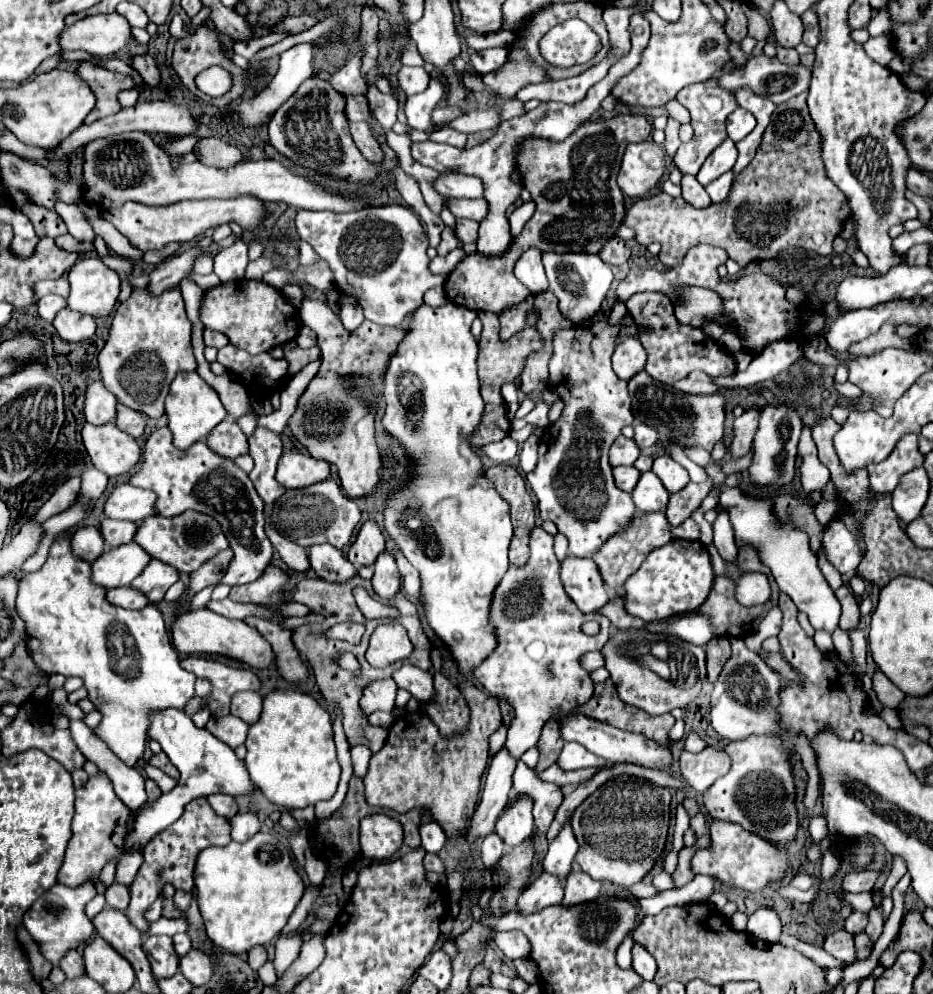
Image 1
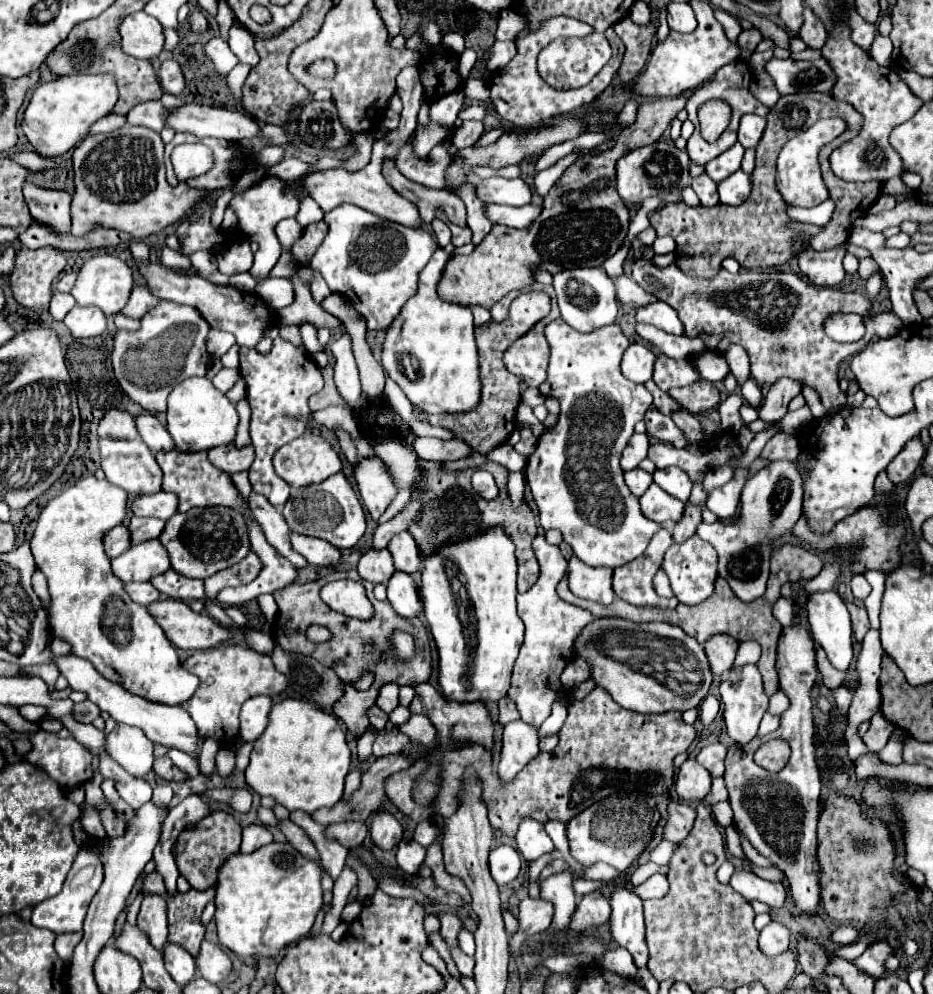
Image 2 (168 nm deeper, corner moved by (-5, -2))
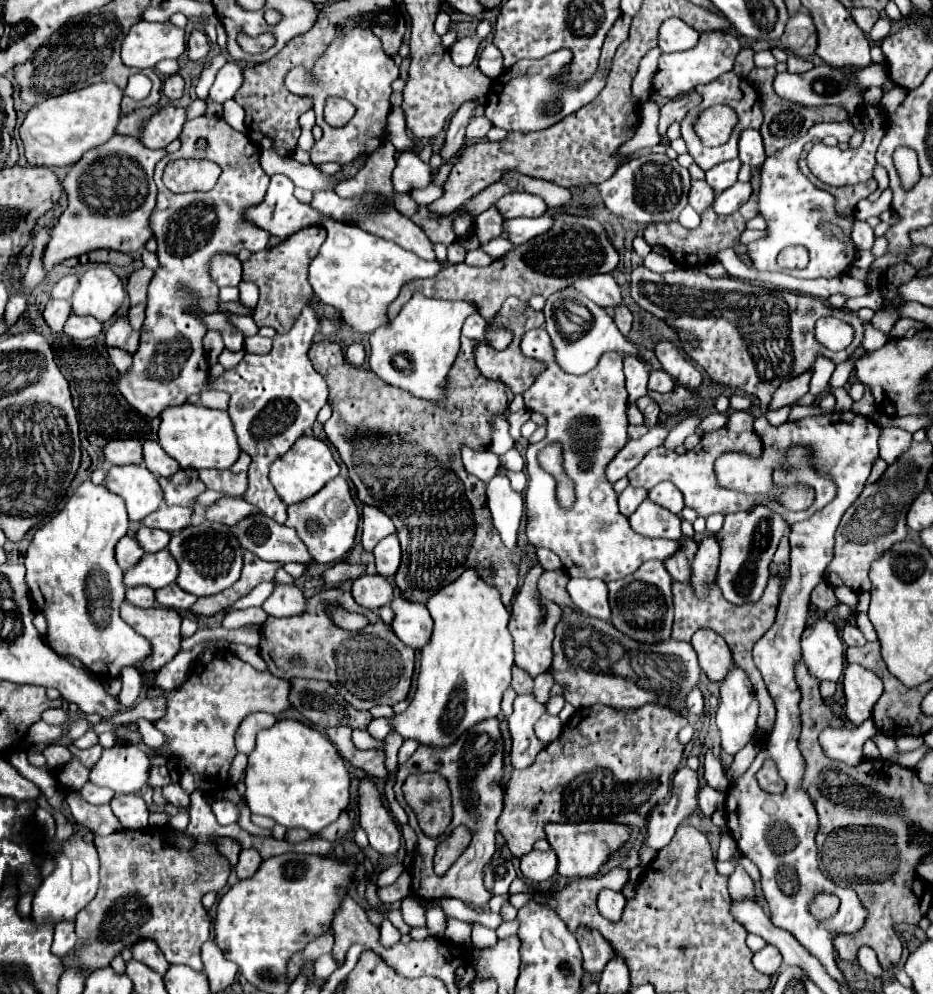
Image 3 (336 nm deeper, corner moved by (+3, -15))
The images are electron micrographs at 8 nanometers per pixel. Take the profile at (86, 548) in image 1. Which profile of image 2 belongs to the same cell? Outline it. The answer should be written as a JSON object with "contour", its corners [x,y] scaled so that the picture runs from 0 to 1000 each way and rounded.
{"contour":[[[126,527],[126,529],[122,529],[120,533],[116,533],[111,537],[111,553],[114,553],[116,561],[129,559],[137,551],[139,551],[139,537],[137,537],[135,529]]]}

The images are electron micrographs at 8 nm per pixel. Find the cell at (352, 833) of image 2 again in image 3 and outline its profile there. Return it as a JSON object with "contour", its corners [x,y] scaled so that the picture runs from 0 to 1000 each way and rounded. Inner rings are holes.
{"contour":[[[208,796],[206,800],[206,808],[204,808],[204,832],[199,832],[197,836],[189,836],[184,832],[176,832],[176,834],[165,834],[165,832],[156,832],[156,834],[129,834],[120,840],[114,842],[103,842],[103,854],[107,858],[107,894],[103,898],[103,902],[99,904],[99,908],[94,908],[94,912],[90,912],[84,921],[81,921],[81,941],[84,941],[84,949],[81,953],[69,963],[69,971],[71,973],[79,973],[79,975],[90,975],[94,979],[116,973],[118,967],[131,959],[131,955],[139,955],[144,949],[152,947],[152,945],[163,945],[167,947],[167,951],[171,953],[171,957],[176,959],[176,963],[180,965],[180,969],[191,971],[204,971],[210,977],[217,977],[217,967],[214,967],[214,949],[219,949],[225,943],[225,923],[223,916],[217,910],[217,900],[223,896],[236,896],[247,880],[247,870],[244,866],[236,860],[234,852],[227,848],[229,842],[251,842],[259,854],[274,854],[281,864],[292,862],[292,852],[294,852],[294,860],[302,860],[309,856],[315,858],[354,858],[356,848],[349,844],[330,844],[317,850],[298,846],[294,842],[274,842],[268,840],[264,836],[259,836],[253,828],[247,832],[238,832],[225,810],[219,804],[217,796]],[[197,838],[202,842],[208,844],[208,852],[206,854],[191,854],[186,846],[180,844],[180,840],[191,840]]]}

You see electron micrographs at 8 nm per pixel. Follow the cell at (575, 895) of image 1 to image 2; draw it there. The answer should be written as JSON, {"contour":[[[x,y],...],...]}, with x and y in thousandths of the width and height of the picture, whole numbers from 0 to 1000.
{"contour":[[[637,895],[632,899],[626,899],[624,905],[617,909],[611,934],[617,938],[637,936],[645,932],[652,924],[654,924],[654,907],[643,895]]]}

